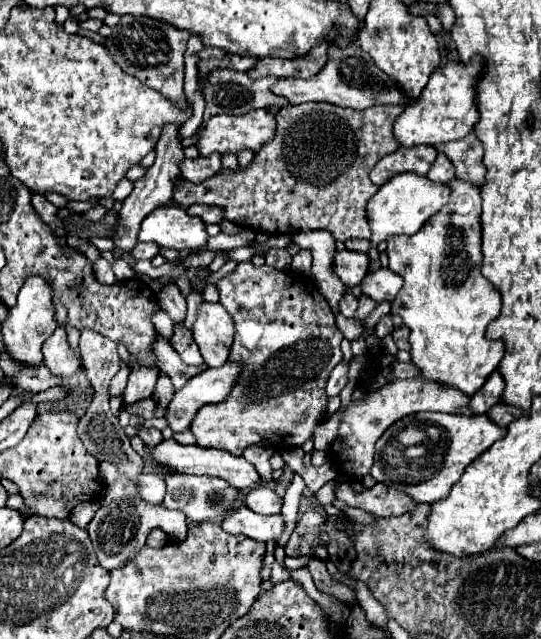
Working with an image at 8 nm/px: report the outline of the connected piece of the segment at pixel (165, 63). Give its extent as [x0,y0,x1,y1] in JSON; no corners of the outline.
[104,16,190,108]

